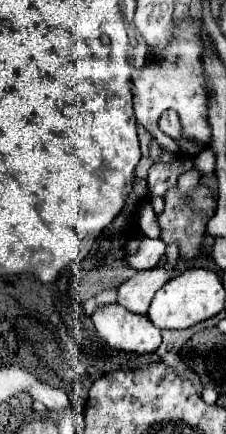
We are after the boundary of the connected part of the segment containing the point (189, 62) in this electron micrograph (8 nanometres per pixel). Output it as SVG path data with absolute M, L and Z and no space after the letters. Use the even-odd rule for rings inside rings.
M174 25L174 35L172 35L172 45L164 51L152 51L150 53L150 63L138 71L132 79L132 95L134 95L134 113L138 123L142 123L152 137L170 153L178 153L176 143L162 135L158 131L158 117L162 111L166 109L176 109L180 113L182 119L182 127L184 133L194 139L194 141L202 141L204 145L210 141L210 127L206 123L206 81L204 81L204 73L202 63L200 63L200 55L202 55L202 43L198 39L198 29L196 27L188 27L188 25ZM156 57L160 61L164 61L162 67L156 65Z

